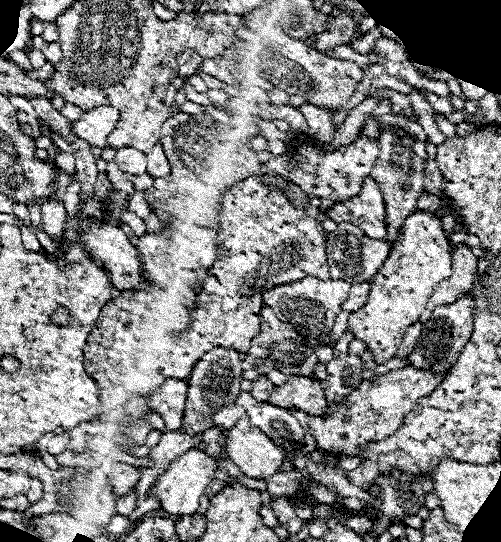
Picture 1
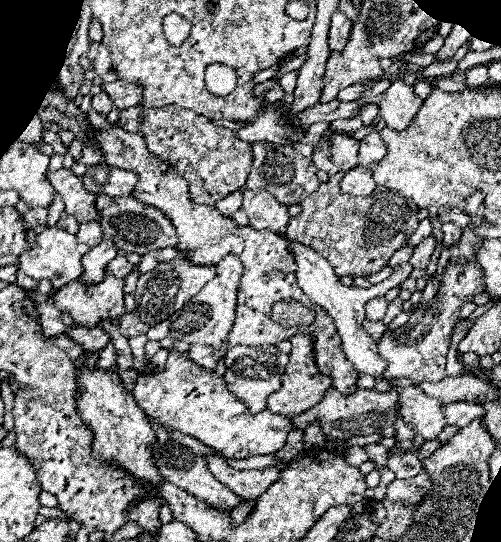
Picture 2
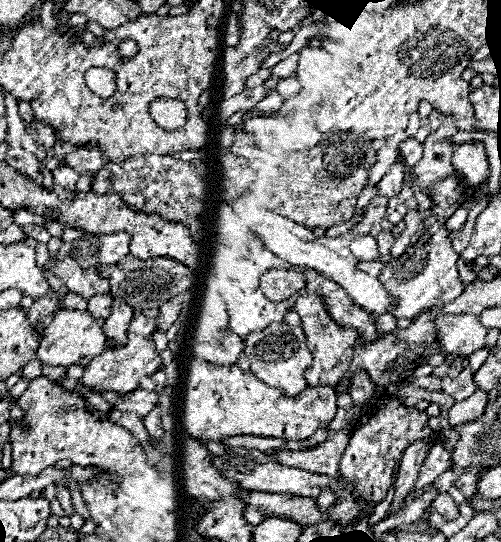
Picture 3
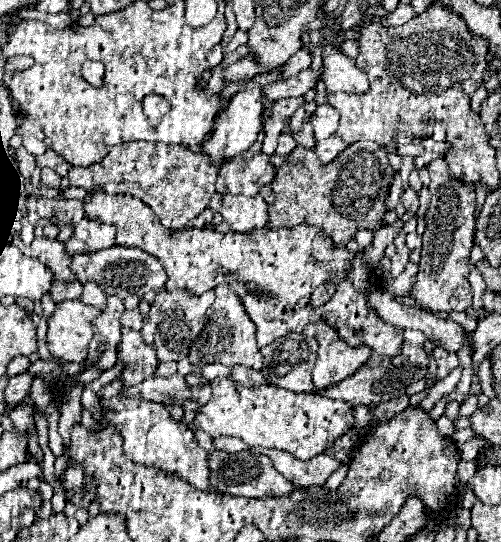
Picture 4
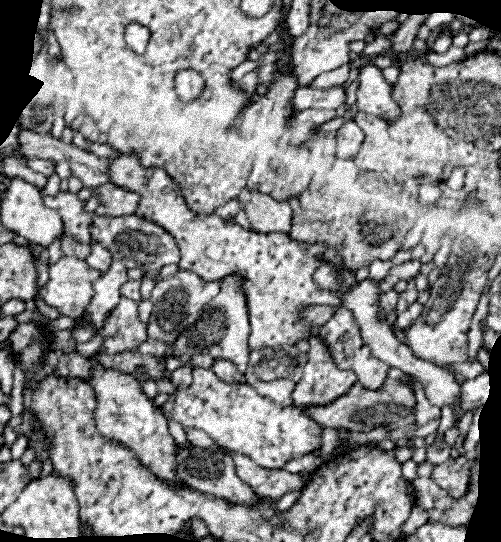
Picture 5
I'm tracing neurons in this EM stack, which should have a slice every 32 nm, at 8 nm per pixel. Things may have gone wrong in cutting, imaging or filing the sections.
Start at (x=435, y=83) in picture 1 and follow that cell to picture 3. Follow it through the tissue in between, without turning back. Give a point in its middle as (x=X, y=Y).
(x=494, y=319)

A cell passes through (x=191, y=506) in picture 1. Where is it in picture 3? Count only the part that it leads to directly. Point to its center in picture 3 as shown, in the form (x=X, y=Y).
(x=12, y=266)

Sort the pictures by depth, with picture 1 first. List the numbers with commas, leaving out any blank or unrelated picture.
1, 4, 5, 2, 3

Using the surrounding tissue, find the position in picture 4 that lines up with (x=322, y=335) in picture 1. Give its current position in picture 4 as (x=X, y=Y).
(x=204, y=359)

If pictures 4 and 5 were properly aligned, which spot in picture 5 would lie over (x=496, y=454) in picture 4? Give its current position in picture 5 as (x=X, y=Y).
(x=453, y=511)

